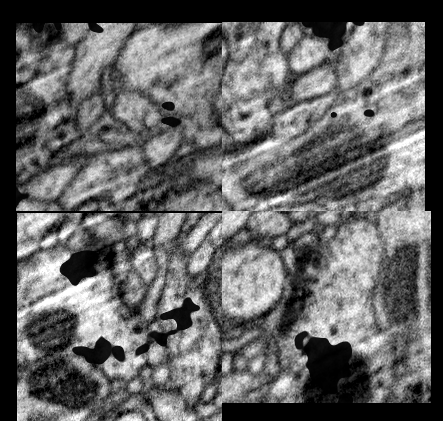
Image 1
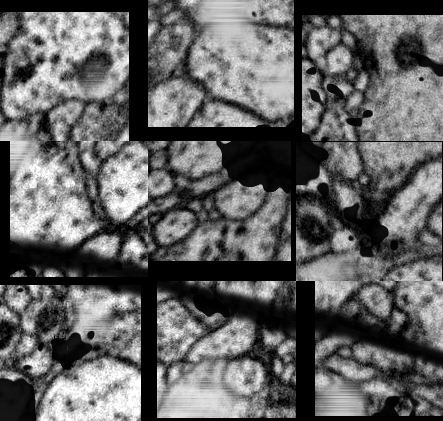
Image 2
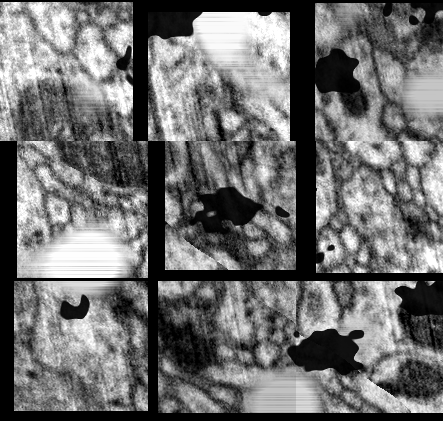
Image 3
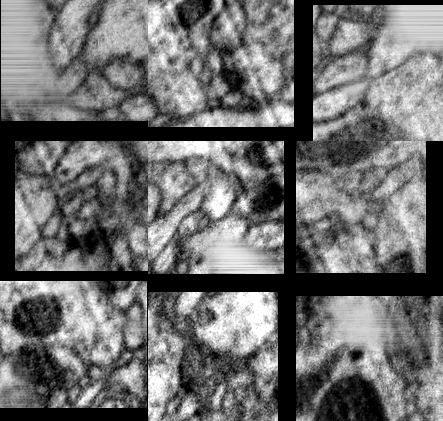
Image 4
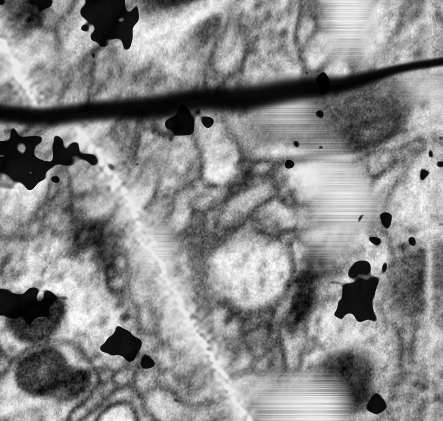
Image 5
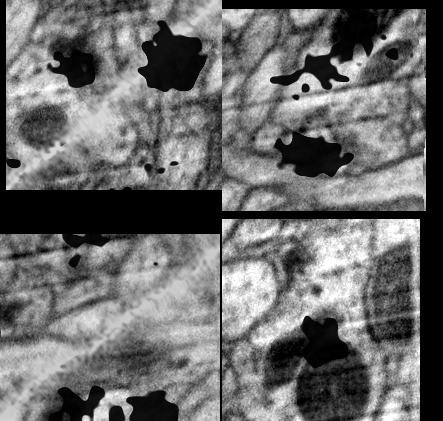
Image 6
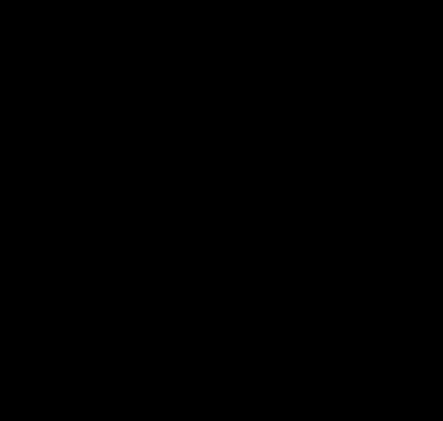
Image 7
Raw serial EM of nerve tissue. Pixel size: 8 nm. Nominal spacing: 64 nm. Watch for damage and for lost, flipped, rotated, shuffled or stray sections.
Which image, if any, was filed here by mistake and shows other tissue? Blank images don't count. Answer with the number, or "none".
2

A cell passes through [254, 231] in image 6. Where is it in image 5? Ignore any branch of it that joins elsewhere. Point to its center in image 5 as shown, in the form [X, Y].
[288, 218]

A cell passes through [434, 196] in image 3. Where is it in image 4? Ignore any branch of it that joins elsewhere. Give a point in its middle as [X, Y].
[31, 201]

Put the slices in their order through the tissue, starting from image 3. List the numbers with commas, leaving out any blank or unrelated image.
3, 5, 1, 4, 6

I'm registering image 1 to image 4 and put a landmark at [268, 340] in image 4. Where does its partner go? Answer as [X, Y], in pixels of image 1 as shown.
[274, 310]

